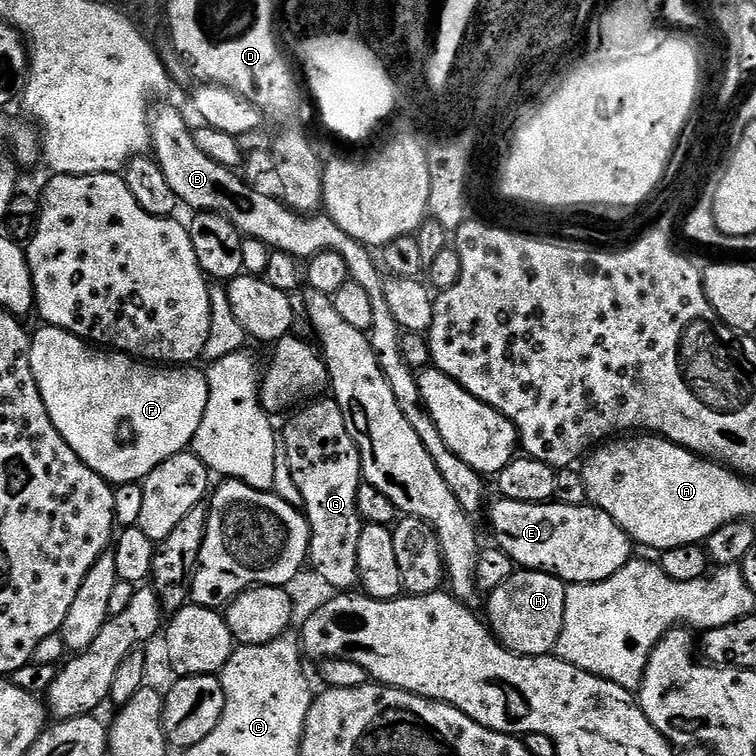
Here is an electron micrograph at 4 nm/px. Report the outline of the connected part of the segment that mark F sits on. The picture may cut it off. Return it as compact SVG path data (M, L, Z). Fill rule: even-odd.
M40 326L30 339L30 370L34 370L34 382L38 382L42 402L46 402L50 422L54 422L70 450L109 484L143 481L166 458L191 445L208 401L208 378L201 369L199 372L196 366L153 366L126 352L93 346L61 328Z

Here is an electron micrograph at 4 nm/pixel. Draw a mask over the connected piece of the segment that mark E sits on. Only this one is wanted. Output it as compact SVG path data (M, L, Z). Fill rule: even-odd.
M496 500L488 508L495 543L519 567L552 572L568 585L593 584L613 577L633 559L634 542L600 508L589 504L566 506L553 500L542 503Z

